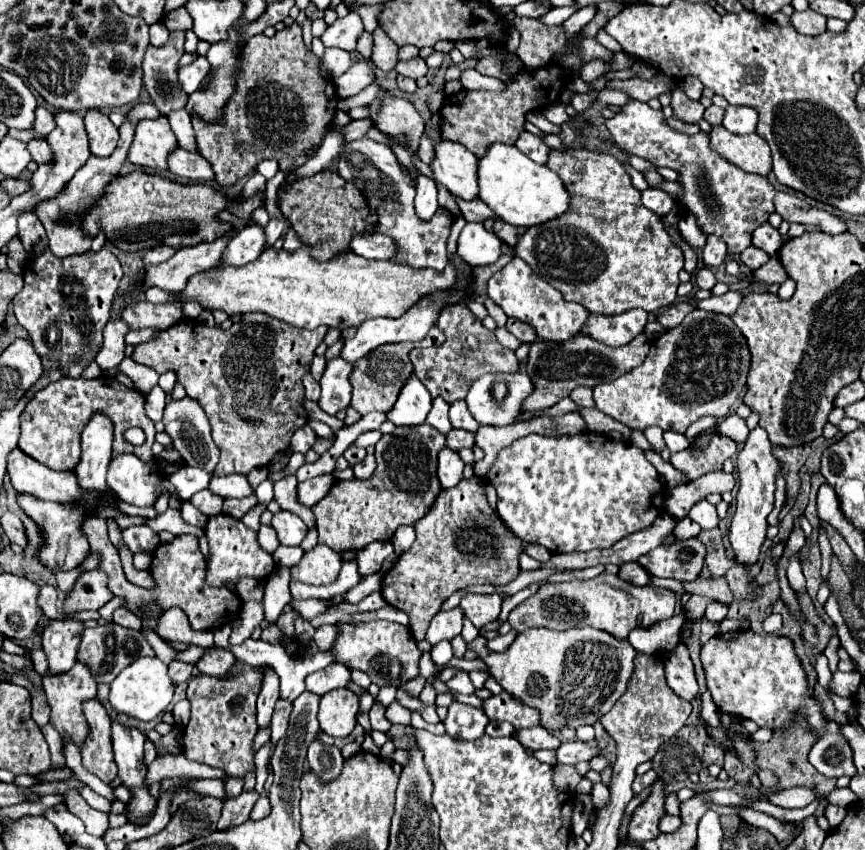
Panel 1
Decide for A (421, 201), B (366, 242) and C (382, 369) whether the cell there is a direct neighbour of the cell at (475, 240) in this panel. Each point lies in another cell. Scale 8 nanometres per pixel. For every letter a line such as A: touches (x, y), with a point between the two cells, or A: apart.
A: apart
B: apart
C: apart

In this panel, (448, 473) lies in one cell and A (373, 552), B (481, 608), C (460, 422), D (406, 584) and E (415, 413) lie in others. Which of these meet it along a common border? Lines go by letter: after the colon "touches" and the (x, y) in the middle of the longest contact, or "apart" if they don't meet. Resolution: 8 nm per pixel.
A: apart
B: apart
C: apart
D: touches (452, 486)
E: apart

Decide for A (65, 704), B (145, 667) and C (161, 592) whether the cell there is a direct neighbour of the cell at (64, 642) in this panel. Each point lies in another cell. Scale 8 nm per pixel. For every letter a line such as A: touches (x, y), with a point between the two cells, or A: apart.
A: touches (48, 665)
B: apart
C: apart

